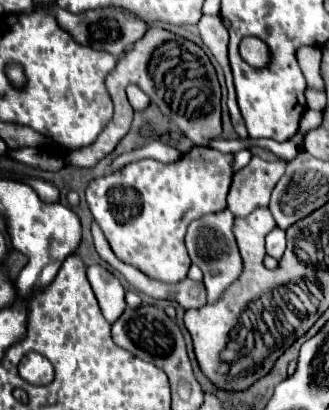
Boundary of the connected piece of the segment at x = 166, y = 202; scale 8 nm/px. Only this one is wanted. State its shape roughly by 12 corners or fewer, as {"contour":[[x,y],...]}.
{"contour":[[196,146],[94,178],[114,254],[178,284],[192,220],[226,210],[234,154]]}

